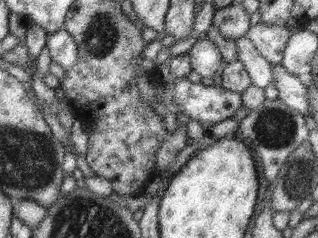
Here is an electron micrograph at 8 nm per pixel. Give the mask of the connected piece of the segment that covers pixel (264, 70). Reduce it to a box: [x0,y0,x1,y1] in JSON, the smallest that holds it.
[235,36,273,88]

